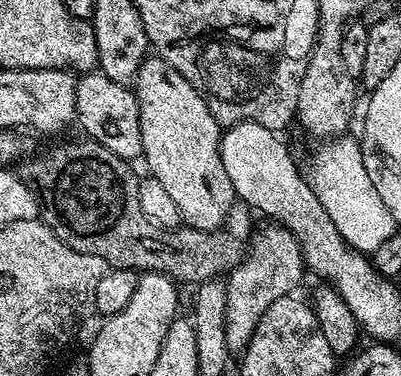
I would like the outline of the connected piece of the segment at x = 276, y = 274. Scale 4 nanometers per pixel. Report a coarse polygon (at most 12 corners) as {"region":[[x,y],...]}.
{"region":[[303,254],[289,267],[243,259],[225,283],[225,343],[247,348],[261,315],[297,291]]}

